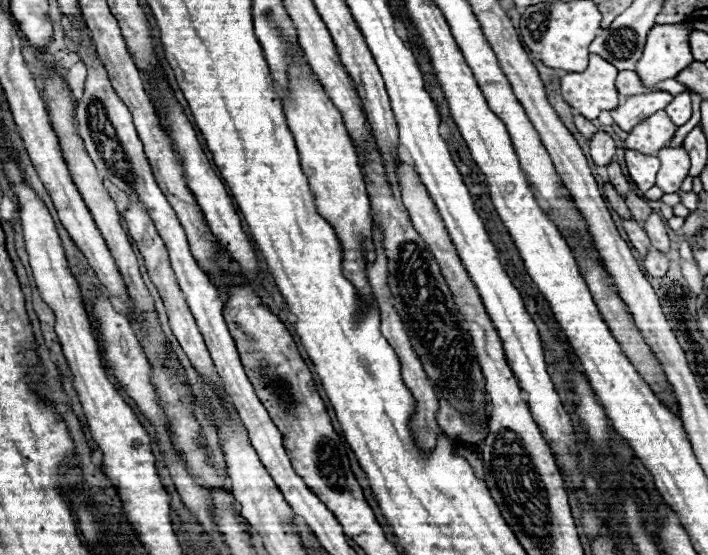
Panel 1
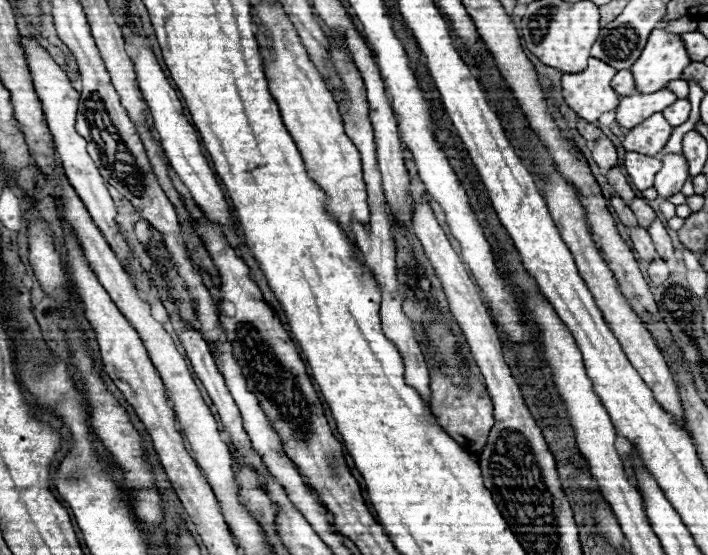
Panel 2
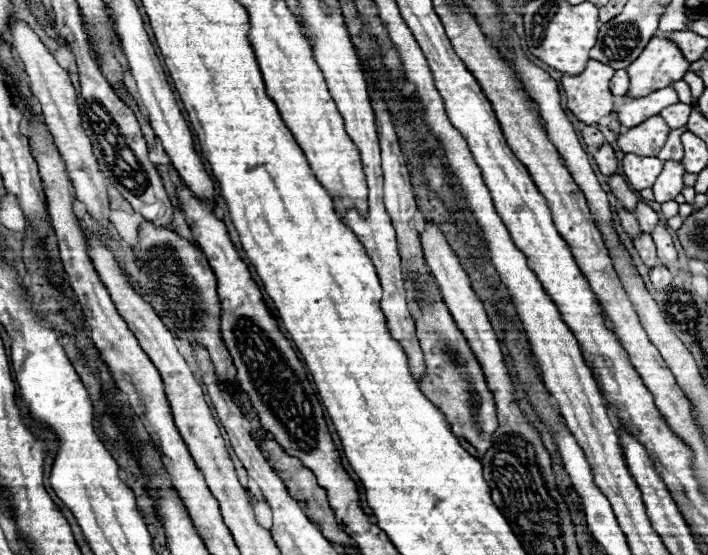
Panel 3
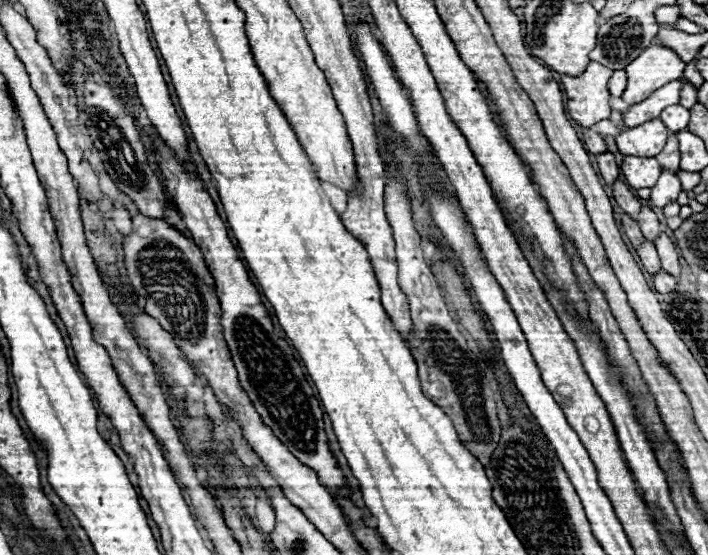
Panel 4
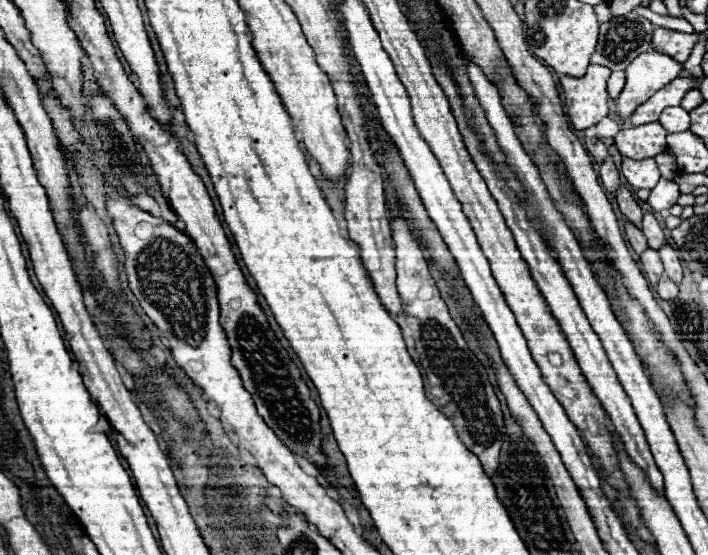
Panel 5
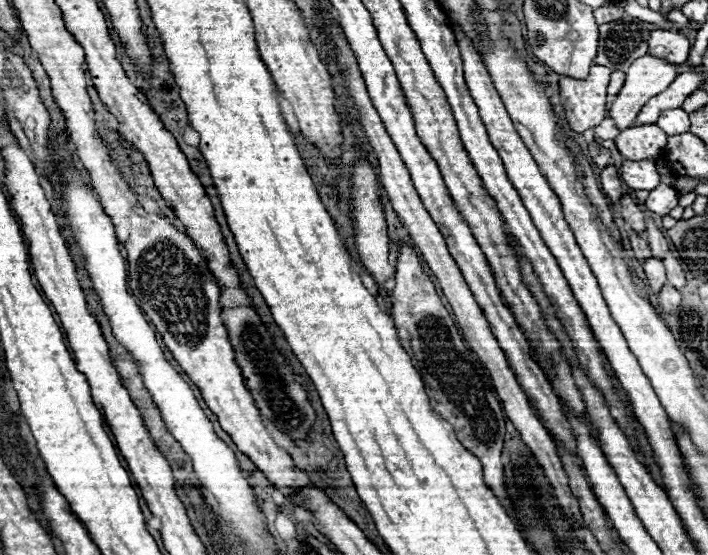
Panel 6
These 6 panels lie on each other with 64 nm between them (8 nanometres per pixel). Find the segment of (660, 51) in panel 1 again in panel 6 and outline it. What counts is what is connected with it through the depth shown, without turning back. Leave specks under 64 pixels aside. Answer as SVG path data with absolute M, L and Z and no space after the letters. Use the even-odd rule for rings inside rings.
M642 56L634 60L634 64L626 70L626 82L622 90L618 92L608 110L608 118L614 120L618 130L634 126L640 108L652 96L656 96L656 92L664 92L664 88L672 84L674 76L674 64L668 64L660 58Z

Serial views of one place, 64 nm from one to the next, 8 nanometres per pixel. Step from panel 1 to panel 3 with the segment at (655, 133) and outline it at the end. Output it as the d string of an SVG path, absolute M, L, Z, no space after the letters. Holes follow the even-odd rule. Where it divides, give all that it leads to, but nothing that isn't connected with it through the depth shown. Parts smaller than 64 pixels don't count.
M652 116L646 122L622 132L618 136L618 146L624 154L640 154L640 156L658 156L662 150L670 128L660 116Z

